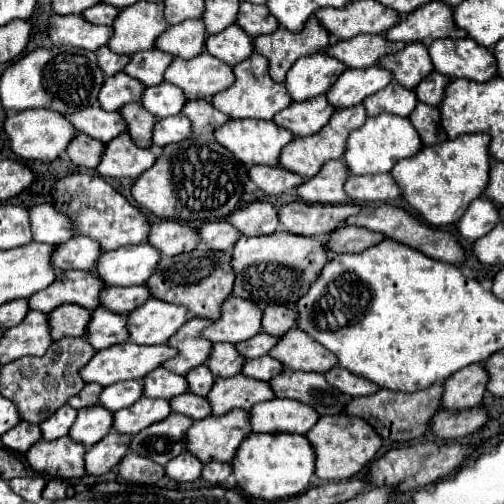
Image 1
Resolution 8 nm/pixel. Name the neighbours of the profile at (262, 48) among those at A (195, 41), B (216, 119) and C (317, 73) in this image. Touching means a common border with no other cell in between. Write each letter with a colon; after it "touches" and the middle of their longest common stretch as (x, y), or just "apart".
A: apart
B: apart
C: touches (296, 61)

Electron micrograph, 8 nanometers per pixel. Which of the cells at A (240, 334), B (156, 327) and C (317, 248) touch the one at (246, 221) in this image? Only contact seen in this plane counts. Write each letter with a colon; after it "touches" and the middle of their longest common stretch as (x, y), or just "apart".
A: apart
B: apart
C: touches (260, 234)

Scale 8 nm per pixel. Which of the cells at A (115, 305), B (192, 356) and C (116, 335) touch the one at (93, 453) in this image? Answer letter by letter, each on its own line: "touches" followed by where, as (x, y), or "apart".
A: apart
B: apart
C: apart

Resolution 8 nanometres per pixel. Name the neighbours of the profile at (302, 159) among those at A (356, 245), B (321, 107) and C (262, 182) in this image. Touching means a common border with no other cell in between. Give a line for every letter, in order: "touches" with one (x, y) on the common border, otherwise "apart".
A: apart
B: touches (319, 130)
C: touches (291, 172)

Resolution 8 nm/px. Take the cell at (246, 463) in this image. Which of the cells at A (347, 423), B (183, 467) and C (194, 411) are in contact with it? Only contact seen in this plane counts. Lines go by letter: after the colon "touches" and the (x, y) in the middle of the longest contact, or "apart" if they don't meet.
A: touches (313, 453)
B: apart
C: apart

